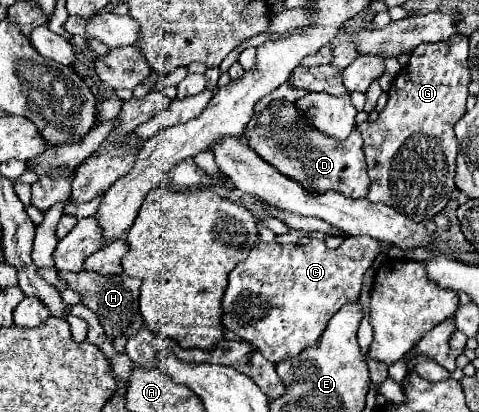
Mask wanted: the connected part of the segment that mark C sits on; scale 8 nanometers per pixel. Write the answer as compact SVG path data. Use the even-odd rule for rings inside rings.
M368 235L346 237L338 249L328 249L320 239L312 239L308 245L258 241L248 259L228 275L222 321L226 329L256 345L272 363L296 357L302 349L318 345L338 307L358 301L360 277L378 253L378 241Z

